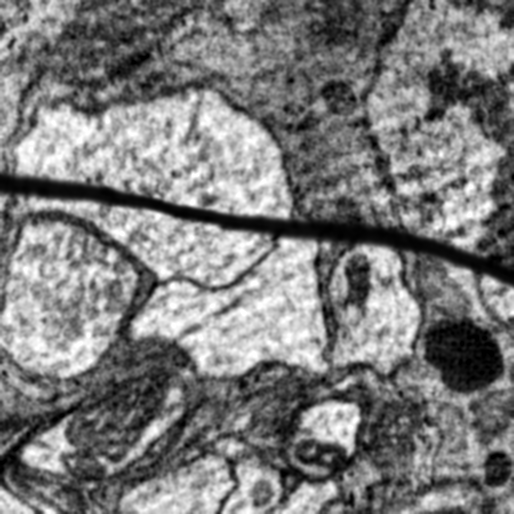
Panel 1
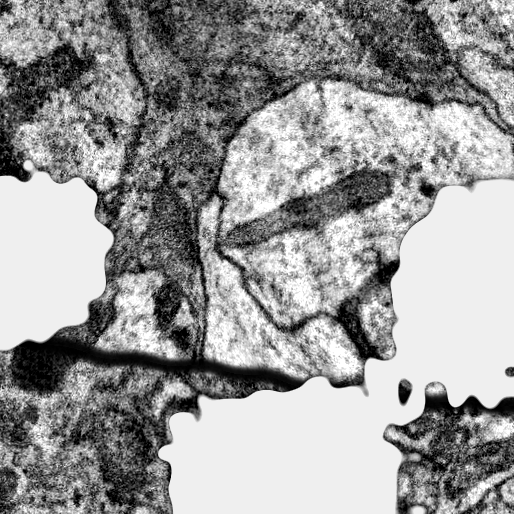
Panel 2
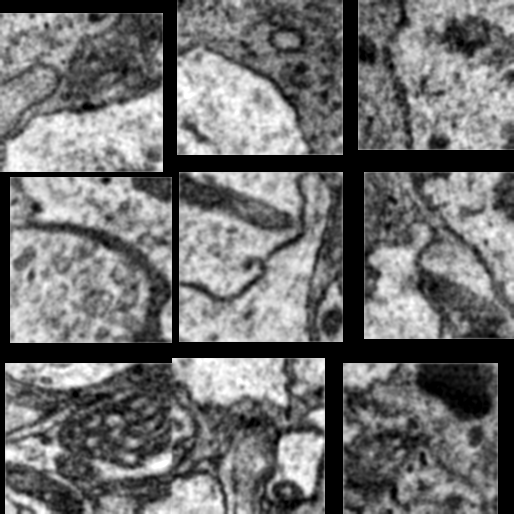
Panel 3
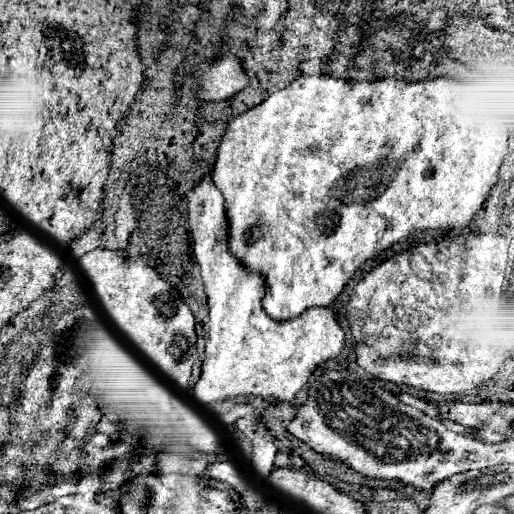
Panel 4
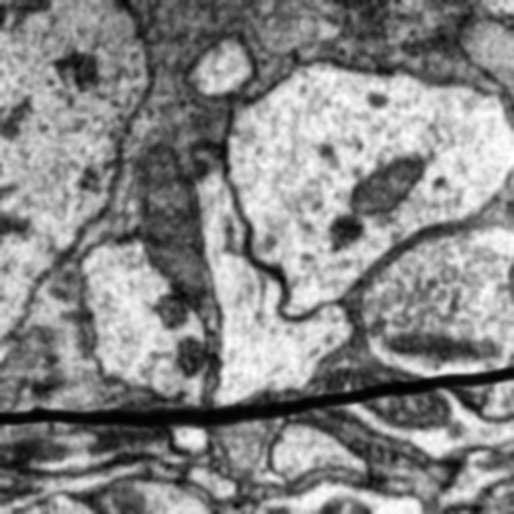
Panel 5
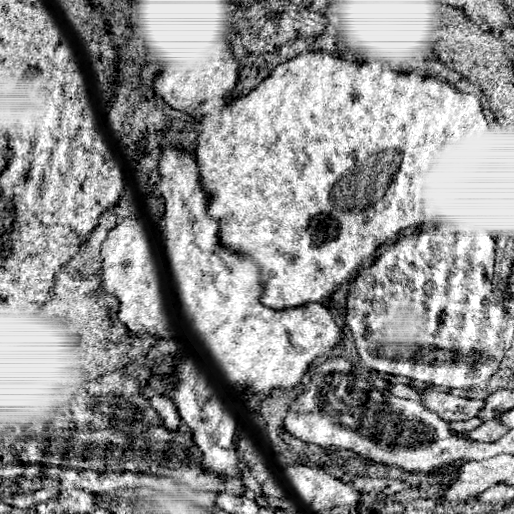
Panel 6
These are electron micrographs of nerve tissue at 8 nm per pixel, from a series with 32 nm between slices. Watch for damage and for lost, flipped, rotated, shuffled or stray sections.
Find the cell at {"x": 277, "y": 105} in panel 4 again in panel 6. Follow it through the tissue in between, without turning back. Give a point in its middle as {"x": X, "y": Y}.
{"x": 287, "y": 167}

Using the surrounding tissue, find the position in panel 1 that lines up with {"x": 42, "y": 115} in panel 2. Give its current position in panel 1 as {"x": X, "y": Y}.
{"x": 474, "y": 131}

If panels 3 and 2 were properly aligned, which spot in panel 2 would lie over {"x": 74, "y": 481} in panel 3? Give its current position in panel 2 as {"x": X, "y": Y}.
{"x": 453, "y": 455}

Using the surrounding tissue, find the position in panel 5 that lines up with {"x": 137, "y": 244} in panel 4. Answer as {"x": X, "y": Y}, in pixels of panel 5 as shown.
{"x": 144, "y": 239}

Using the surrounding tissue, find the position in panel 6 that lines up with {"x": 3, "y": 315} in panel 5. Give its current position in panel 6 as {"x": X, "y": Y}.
{"x": 23, "y": 301}

